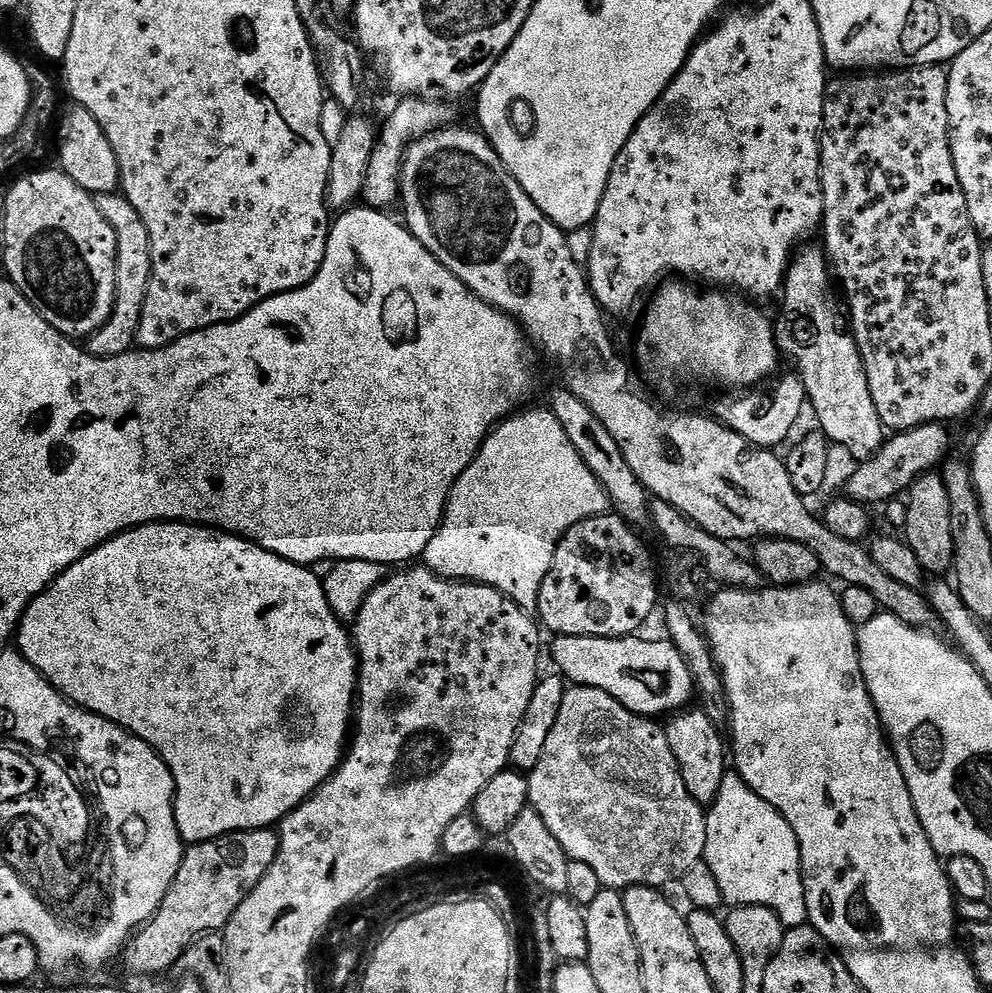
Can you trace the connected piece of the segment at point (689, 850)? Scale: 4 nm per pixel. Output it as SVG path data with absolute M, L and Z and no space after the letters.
M572 686L565 691L562 706L558 710L558 722L554 722L554 730L550 730L550 738L546 738L542 758L538 758L538 766L534 766L534 770L527 773L527 777L530 807L542 816L542 822L546 822L550 834L558 838L558 843L562 845L562 850L569 860L586 862L586 866L592 867L594 874L598 874L598 882L605 888L623 890L644 884L647 888L663 889L664 884L675 885L680 882L690 866L704 859L706 812L701 804L690 798L690 792L686 790L686 782L682 782L680 767L674 758L674 750L670 750L670 742L663 727L655 719L626 710L626 706L622 706L602 690Z

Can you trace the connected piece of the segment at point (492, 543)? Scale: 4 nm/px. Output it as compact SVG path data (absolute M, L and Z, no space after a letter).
M520 410L503 419L484 439L484 445L457 479L444 507L444 520L436 532L434 571L447 580L466 580L485 584L506 594L525 612L536 612L542 582L554 562L560 539L575 524L609 511L608 491L574 450L562 422L550 410Z

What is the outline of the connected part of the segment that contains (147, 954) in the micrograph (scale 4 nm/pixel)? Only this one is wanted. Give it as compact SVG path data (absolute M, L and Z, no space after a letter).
M251 828L249 832L227 832L225 836L216 836L213 840L203 840L201 844L191 845L178 866L174 882L170 882L170 890L166 890L166 898L162 898L158 910L148 919L147 924L128 941L122 953L125 970L136 976L156 976L167 968L175 969L192 941L200 936L223 933L234 910L242 906L254 886L262 882L266 870L270 870L270 866L276 861L277 843L278 836L272 828Z

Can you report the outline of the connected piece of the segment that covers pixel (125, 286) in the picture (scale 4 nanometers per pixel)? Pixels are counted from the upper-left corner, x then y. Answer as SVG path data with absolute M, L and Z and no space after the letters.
M119 191L102 194L96 197L98 210L102 210L102 218L114 226L116 239L116 301L112 307L110 318L98 330L94 330L86 338L86 351L98 358L118 358L118 354L126 354L137 347L136 335L138 322L142 322L142 306L146 306L146 290L150 290L150 234L146 230L146 222L142 222L142 214L130 206L130 202Z

